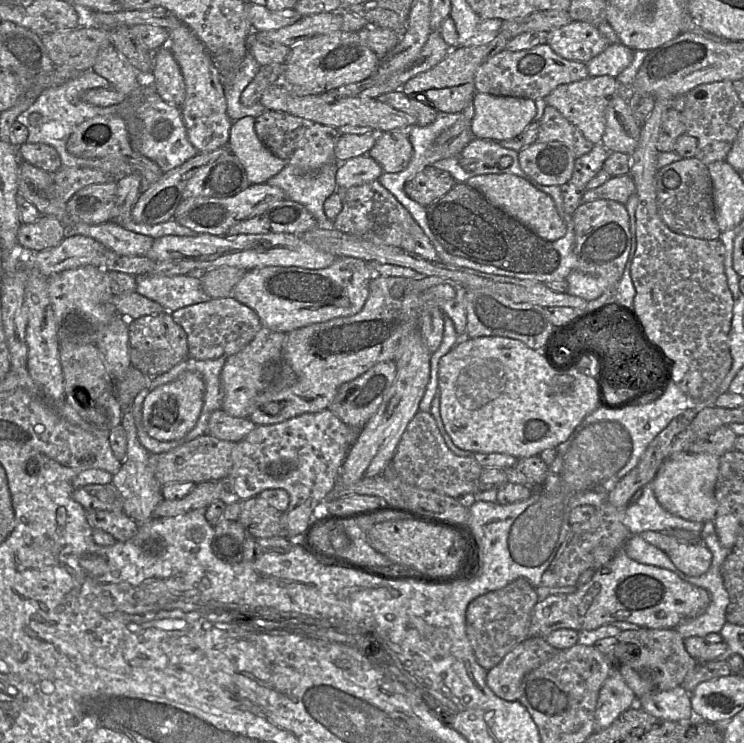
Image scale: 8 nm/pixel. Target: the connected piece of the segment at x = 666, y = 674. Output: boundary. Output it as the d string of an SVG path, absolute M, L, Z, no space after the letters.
M638 627L623 630L616 638L620 643L637 647L637 655L616 667L637 699L681 686L685 677L698 665L697 660L687 652L684 646L684 638L675 628Z

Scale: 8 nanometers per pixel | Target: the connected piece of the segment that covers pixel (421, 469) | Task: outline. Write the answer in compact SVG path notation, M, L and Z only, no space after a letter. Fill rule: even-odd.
M419 410L411 419L391 461L392 467L410 485L454 498L480 490L483 467L472 456L458 456L447 446L430 412Z

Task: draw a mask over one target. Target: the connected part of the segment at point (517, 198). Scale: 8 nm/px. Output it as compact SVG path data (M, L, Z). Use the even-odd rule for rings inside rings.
M506 172L480 174L471 176L466 184L481 193L490 204L501 209L544 240L553 242L566 233L566 224L558 214L551 197L521 177Z

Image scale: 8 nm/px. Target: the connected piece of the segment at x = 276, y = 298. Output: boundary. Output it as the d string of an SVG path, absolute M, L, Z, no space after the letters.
M339 257L323 269L270 266L247 271L234 287L231 296L253 309L264 327L288 334L294 330L335 318L359 313L369 296L369 285L375 273L368 262L352 257Z

